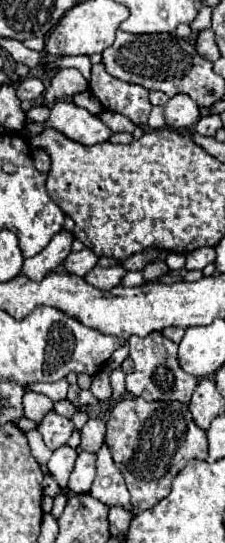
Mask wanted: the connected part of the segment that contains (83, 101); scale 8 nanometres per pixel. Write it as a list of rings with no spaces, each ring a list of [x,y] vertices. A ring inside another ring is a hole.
[[[89,90],[75,94],[75,96],[73,96],[73,102],[75,102],[77,106],[85,108],[85,110],[87,110],[87,112],[91,112],[91,114],[99,114],[99,112],[103,110],[103,108],[101,108],[101,104],[97,102],[97,98],[95,98]]]

